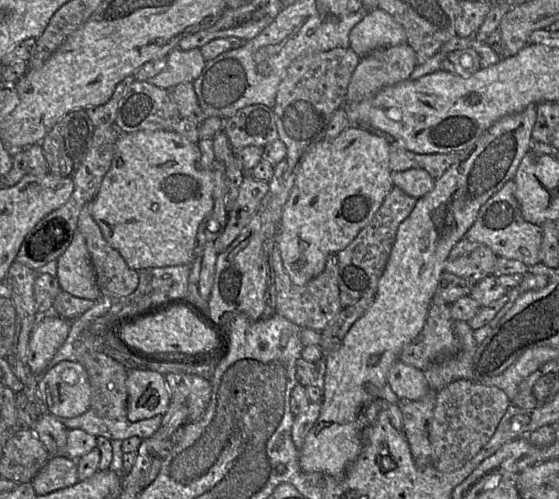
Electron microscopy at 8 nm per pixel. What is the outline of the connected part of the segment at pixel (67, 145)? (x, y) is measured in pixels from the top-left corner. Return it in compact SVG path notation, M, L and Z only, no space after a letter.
M84 109L63 116L40 142L52 174L71 177L88 152L95 125Z

